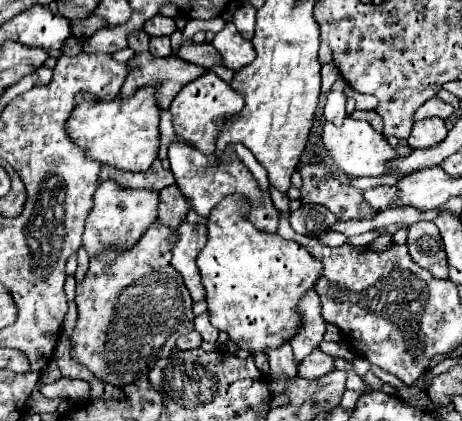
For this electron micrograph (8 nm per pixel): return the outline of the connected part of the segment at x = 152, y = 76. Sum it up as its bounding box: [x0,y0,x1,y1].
[122,30,206,110]

